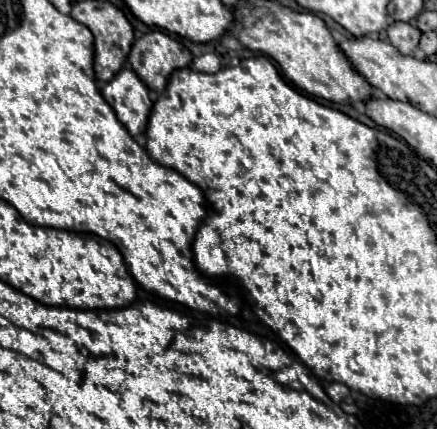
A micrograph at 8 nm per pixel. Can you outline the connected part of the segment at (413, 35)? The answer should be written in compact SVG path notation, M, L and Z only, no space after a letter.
M391 23L389 29L387 29L387 35L389 35L389 41L403 53L403 55L411 55L417 45L419 45L419 39L421 39L421 31L411 25L411 23Z

